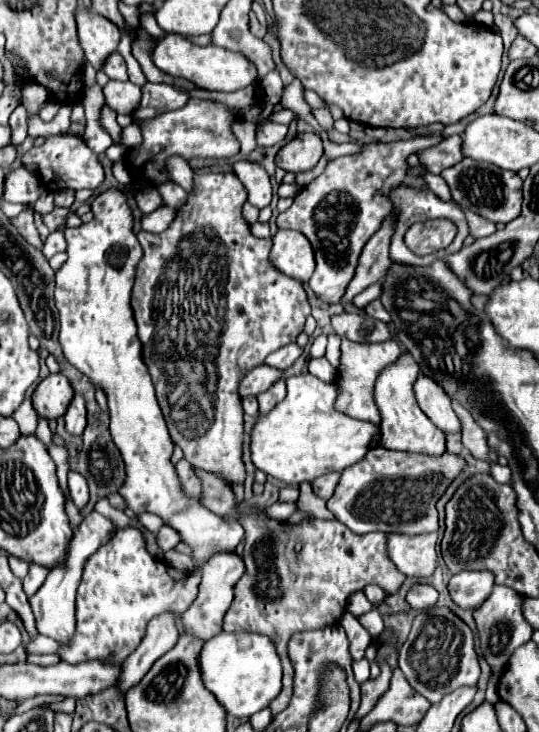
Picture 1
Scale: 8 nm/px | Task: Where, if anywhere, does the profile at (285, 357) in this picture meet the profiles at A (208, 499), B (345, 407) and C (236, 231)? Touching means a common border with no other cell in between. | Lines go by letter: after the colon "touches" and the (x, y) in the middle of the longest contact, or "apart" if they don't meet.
A: apart
B: apart
C: touches (277, 350)

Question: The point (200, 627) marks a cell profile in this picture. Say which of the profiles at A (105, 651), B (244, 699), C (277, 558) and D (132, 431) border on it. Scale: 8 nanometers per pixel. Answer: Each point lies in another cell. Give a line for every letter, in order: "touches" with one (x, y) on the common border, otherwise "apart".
A: touches (195, 598)
B: touches (214, 636)
C: touches (233, 592)
D: touches (214, 554)

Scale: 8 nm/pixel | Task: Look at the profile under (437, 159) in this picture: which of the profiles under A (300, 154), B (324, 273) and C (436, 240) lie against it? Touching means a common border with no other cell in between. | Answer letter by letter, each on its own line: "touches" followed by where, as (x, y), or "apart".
A: apart
B: touches (429, 145)
C: apart

